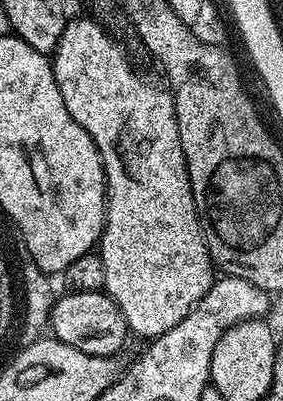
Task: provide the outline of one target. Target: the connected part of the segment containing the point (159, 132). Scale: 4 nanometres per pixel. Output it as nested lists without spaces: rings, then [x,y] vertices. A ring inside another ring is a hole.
[[[94,18],[67,19],[66,28],[52,53],[54,77],[68,114],[72,114],[92,138],[104,166],[106,224],[100,241],[106,279],[104,291],[122,311],[126,327],[133,335],[135,332],[138,336],[153,338],[172,330],[172,326],[179,324],[201,302],[214,283],[216,272],[192,198],[184,150],[180,146],[174,97],[161,83],[145,80],[130,65],[125,50],[108,33]],[[126,196],[138,196],[142,204],[126,212]]]

